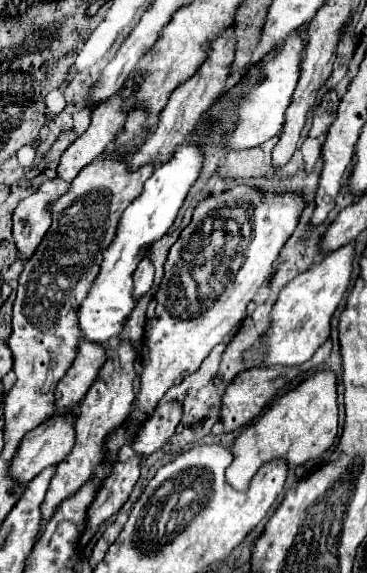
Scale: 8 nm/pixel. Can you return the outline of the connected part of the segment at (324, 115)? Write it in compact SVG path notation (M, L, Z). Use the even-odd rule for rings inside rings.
M328 92L322 98L322 102L320 102L320 106L318 106L316 114L314 114L314 122L312 122L312 130L310 130L312 138L318 138L318 136L328 132L330 124L334 122L334 116L338 112L338 104L340 104L340 100L338 100L336 92Z

